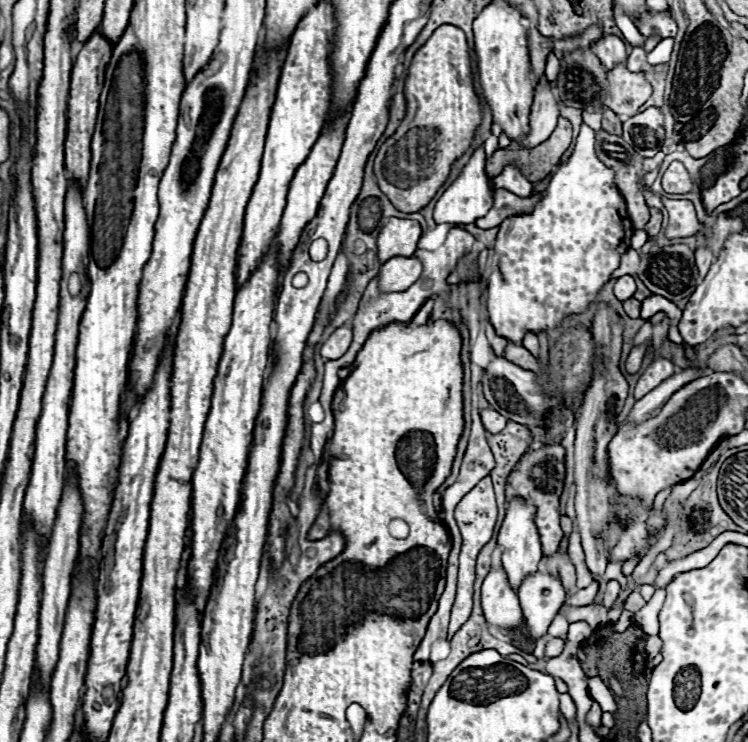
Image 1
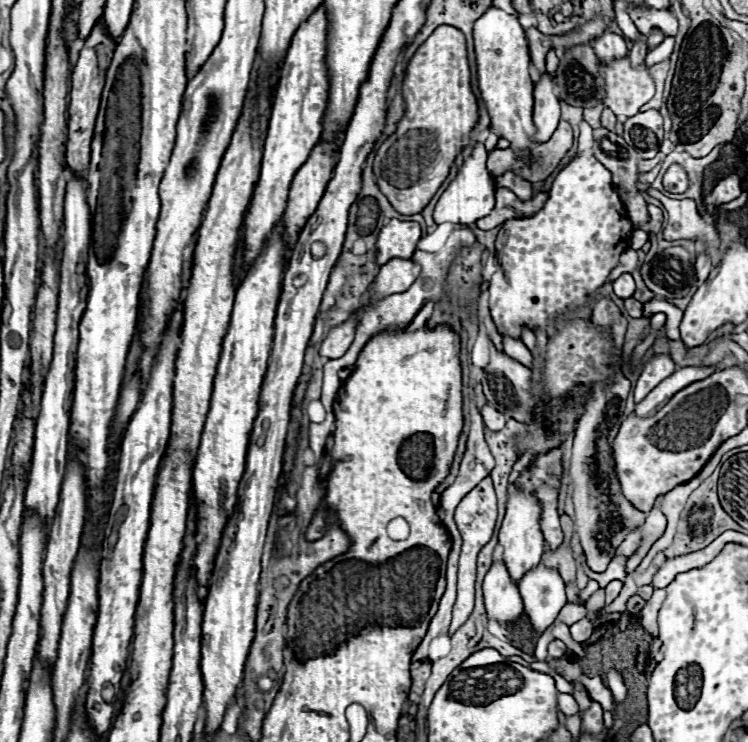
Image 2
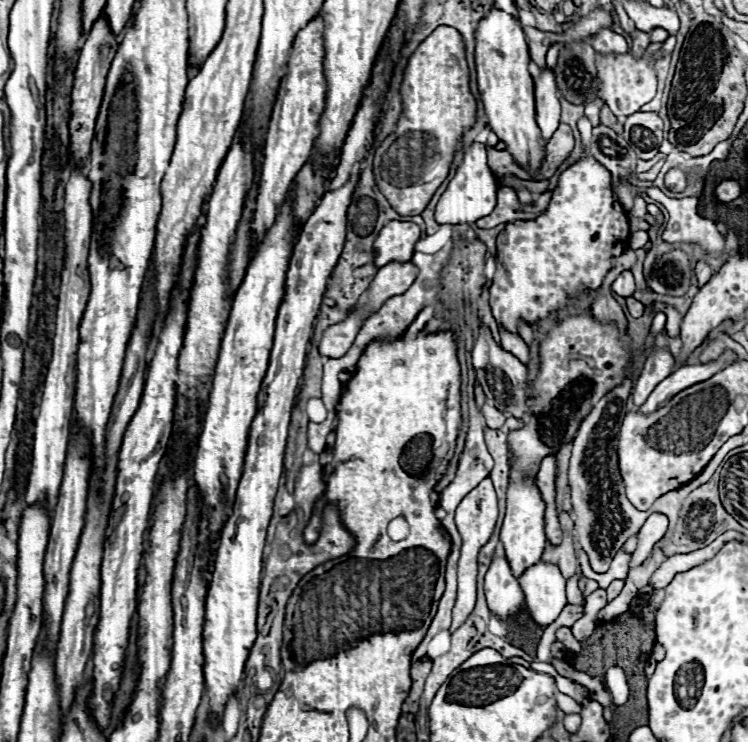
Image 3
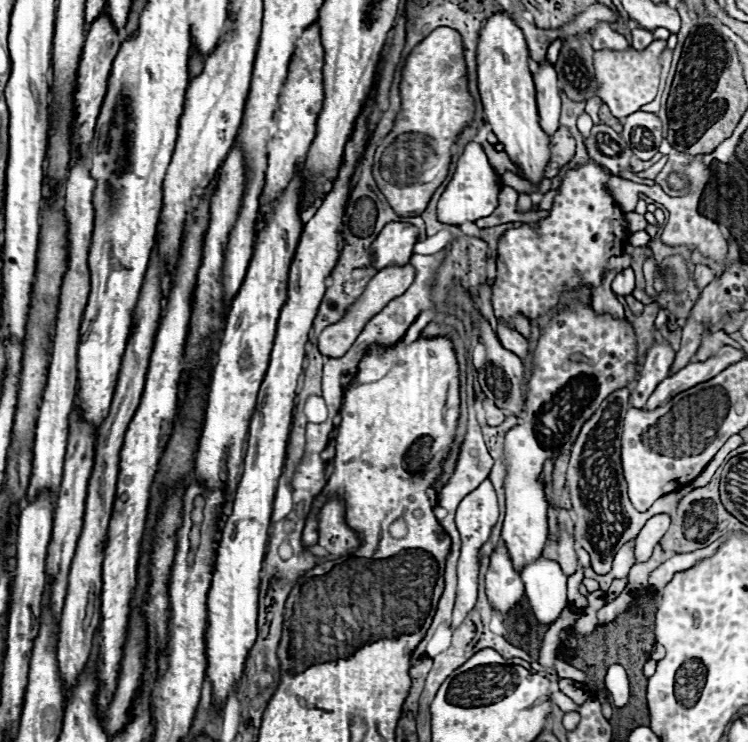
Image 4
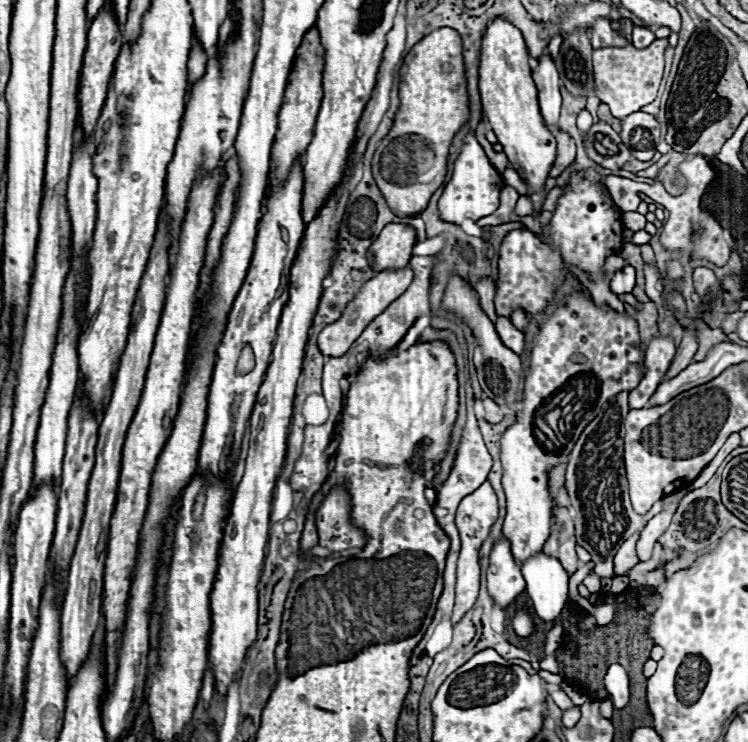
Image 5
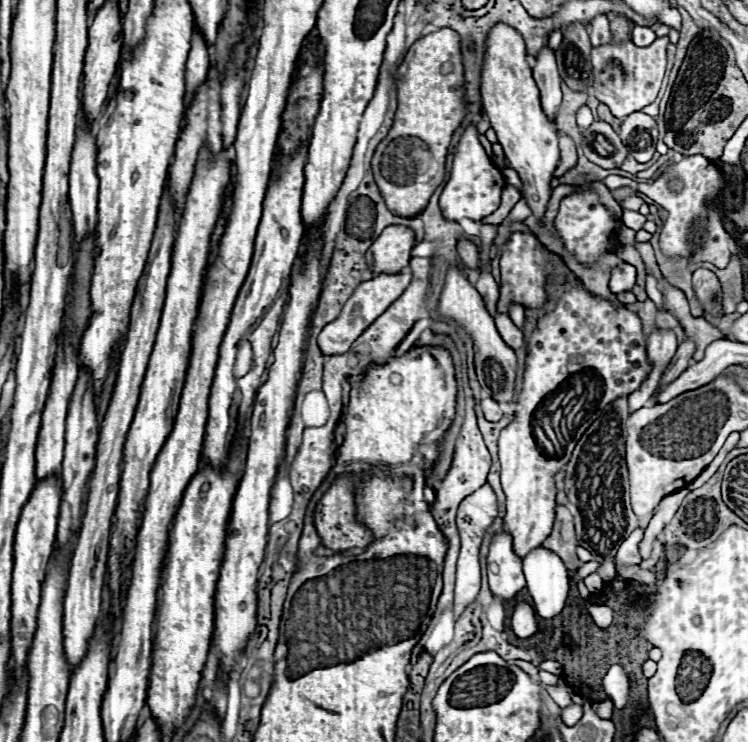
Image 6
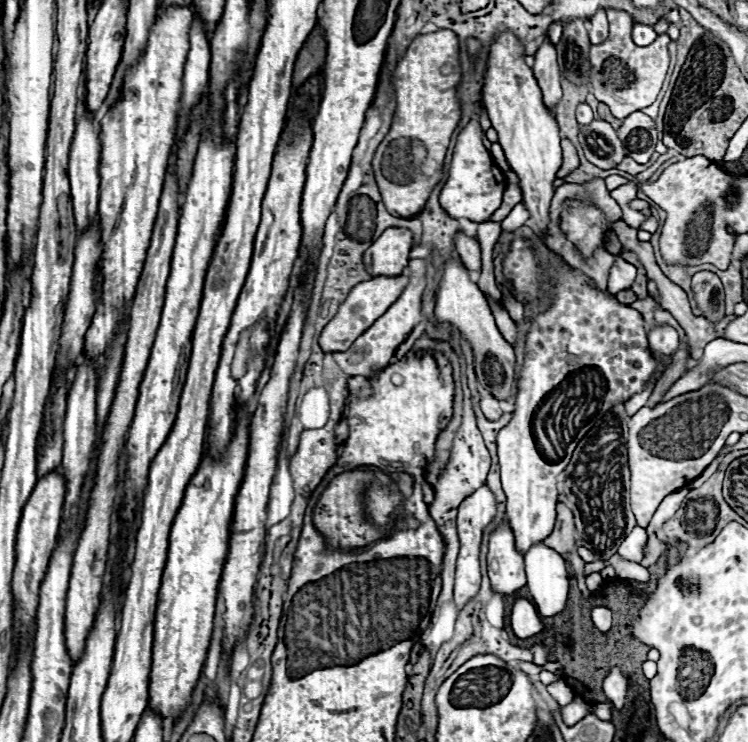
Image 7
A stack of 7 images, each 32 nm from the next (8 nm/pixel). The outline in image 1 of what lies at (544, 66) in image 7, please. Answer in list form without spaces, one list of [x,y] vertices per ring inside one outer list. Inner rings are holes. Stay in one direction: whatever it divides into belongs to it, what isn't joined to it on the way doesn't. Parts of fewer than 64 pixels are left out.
[[[542,76],[534,92],[534,104],[530,110],[532,132],[524,138],[524,148],[534,148],[540,142],[548,140],[550,132],[554,132],[554,124],[558,124],[558,116],[560,112],[552,94],[552,86],[548,84],[546,76]]]

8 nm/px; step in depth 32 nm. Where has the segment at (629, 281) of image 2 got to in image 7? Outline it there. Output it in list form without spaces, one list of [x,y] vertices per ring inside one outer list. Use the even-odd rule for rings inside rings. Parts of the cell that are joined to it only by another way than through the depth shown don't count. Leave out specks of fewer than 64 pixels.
[[[616,256],[616,262],[610,268],[610,276],[608,276],[608,292],[618,294],[620,290],[630,288],[634,278],[636,278],[636,266],[632,266],[624,258]]]

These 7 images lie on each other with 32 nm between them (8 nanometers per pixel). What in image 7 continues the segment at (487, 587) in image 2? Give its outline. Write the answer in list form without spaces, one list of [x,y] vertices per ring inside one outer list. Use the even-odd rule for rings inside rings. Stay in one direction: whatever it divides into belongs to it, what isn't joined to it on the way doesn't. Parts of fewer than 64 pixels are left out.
[[[502,520],[488,542],[488,576],[492,590],[512,594],[526,586],[524,554],[518,552],[508,520]]]

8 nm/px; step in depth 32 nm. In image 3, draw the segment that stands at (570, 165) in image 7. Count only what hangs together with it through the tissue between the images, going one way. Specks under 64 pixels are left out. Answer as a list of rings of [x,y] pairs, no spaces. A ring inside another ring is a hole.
[[[560,124],[558,130],[554,132],[554,136],[546,144],[546,160],[544,160],[544,164],[542,164],[540,172],[538,172],[538,178],[540,180],[552,178],[556,174],[558,166],[570,156],[572,150],[574,150],[572,130],[570,130],[570,126]]]

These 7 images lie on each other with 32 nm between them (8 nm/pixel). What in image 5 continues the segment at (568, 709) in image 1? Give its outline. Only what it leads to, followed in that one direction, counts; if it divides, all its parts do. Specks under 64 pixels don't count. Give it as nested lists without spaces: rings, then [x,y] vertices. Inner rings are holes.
[[[561,688],[554,691],[549,690],[549,694],[552,700],[556,703],[556,705],[563,711],[574,707],[574,704],[571,701],[571,699],[567,696],[567,694]]]

